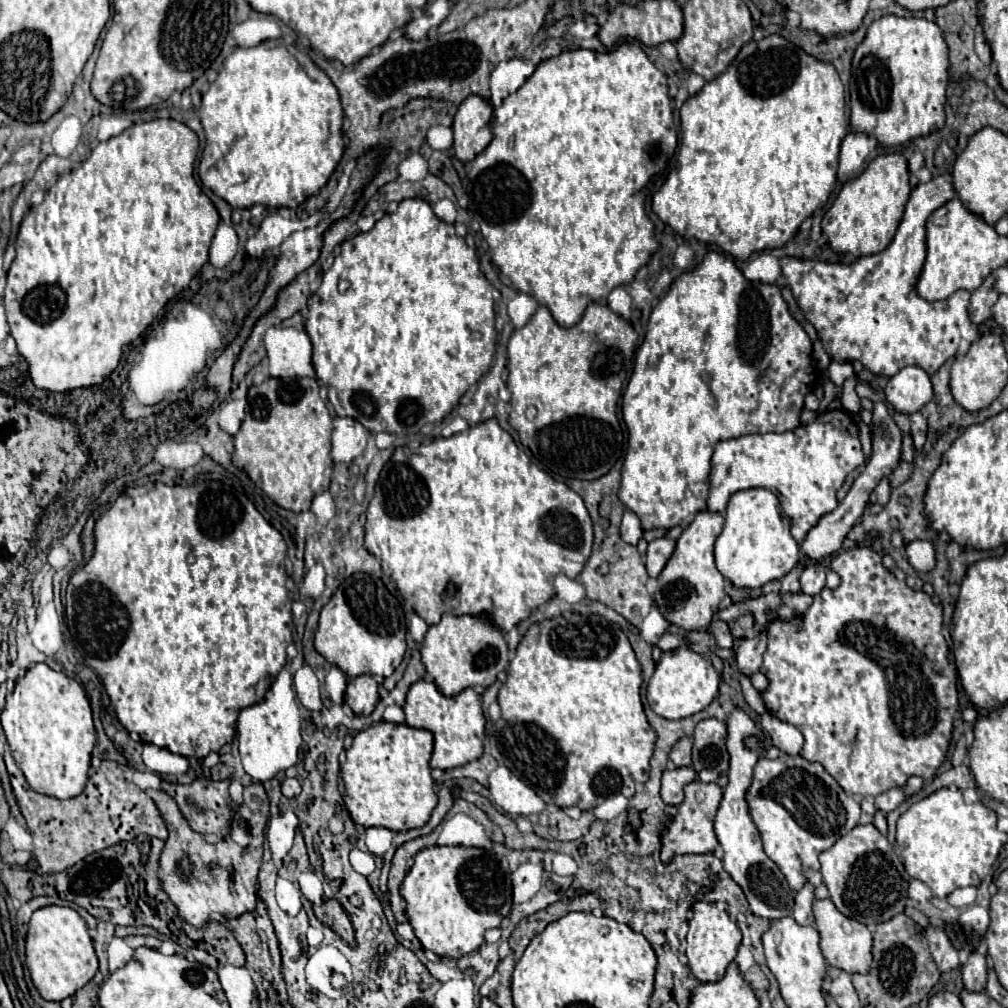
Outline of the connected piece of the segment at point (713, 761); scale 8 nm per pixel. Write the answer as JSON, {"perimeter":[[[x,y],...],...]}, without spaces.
{"perimeter":[[[708,718],[694,730],[692,768],[702,782],[716,782],[716,778],[728,770],[730,756],[726,752],[726,724]]]}

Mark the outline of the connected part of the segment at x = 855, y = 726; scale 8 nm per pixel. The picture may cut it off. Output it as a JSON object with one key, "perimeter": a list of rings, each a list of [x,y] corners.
{"perimeter":[[[856,546],[850,550],[838,552],[830,562],[830,570],[834,570],[842,580],[836,590],[822,590],[818,596],[814,596],[814,604],[808,608],[804,618],[794,618],[792,622],[776,620],[774,624],[770,624],[768,650],[764,654],[764,664],[760,668],[760,672],[766,674],[766,678],[770,680],[770,686],[762,692],[762,700],[768,712],[772,712],[782,722],[794,724],[804,734],[806,742],[800,754],[810,762],[820,762],[834,776],[834,780],[844,788],[846,794],[878,796],[882,792],[888,792],[890,788],[904,786],[904,782],[910,776],[920,776],[924,780],[932,778],[948,752],[948,746],[952,740],[952,718],[958,710],[956,668],[950,662],[948,644],[942,636],[942,606],[934,604],[932,598],[922,590],[908,588],[906,582],[898,580],[894,574],[884,570],[882,556],[866,546]]]}

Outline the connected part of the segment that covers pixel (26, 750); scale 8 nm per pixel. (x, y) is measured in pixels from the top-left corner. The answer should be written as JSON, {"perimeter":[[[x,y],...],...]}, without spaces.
{"perimeter":[[[36,664],[18,680],[16,696],[6,702],[2,726],[14,760],[32,790],[52,798],[74,798],[84,790],[96,730],[86,690],[74,678]]]}

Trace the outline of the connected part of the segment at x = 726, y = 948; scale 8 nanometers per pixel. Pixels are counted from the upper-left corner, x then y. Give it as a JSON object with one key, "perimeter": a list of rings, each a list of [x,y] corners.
{"perimeter":[[[694,902],[692,904],[692,918],[688,920],[688,936],[686,936],[686,956],[692,974],[700,982],[718,982],[722,980],[728,964],[736,958],[738,944],[742,942],[740,928],[736,922],[716,906],[708,902]]]}

